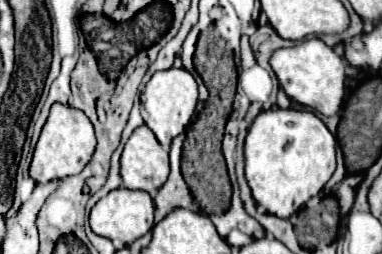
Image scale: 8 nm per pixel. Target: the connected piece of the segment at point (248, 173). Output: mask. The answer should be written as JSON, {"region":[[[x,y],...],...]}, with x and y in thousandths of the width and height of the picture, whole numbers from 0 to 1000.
{"region":[[[709,429],[678,445],[641,547],[641,697],[668,791],[725,854],[762,854],[866,705],[877,587],[882,547],[814,437]]]}

